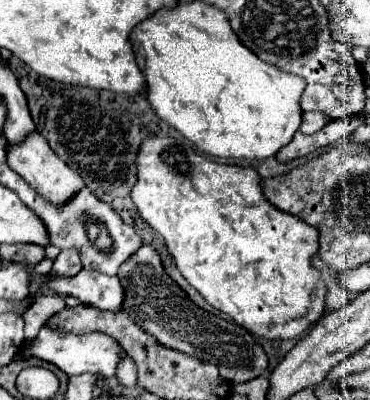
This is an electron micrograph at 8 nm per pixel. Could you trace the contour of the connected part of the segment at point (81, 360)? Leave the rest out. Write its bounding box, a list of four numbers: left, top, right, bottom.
[27,325,123,377]

